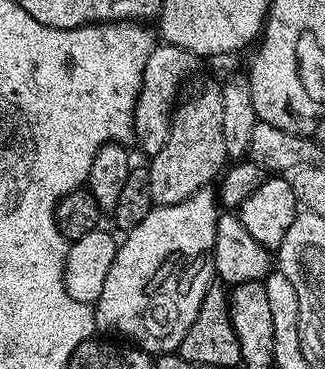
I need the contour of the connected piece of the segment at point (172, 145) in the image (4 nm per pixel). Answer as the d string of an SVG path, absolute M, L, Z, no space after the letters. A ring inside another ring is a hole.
M210 83L200 88L191 99L185 99L174 108L164 149L160 149L160 153L156 153L148 163L150 201L158 207L176 205L190 199L192 193L201 187L211 186L228 163L224 149L224 105L219 84Z

